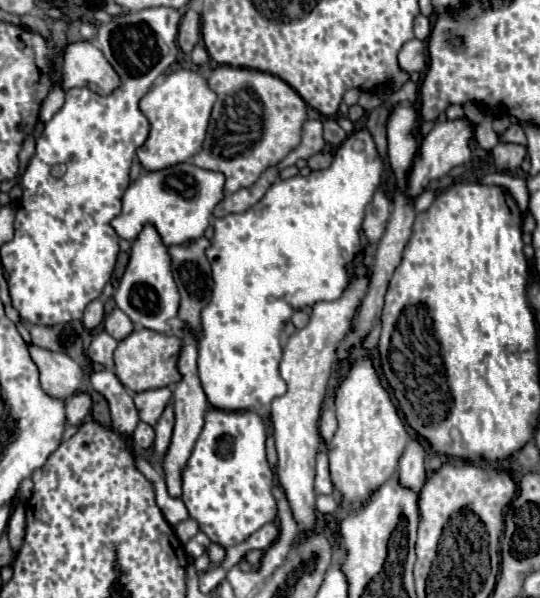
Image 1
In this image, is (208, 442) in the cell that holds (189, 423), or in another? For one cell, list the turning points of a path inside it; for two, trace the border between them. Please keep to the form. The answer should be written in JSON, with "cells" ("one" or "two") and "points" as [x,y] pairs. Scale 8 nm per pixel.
{"cells":"two","points":[[181,497],[183,494],[182,474],[192,455],[195,443],[202,433],[204,418],[210,406]]}

